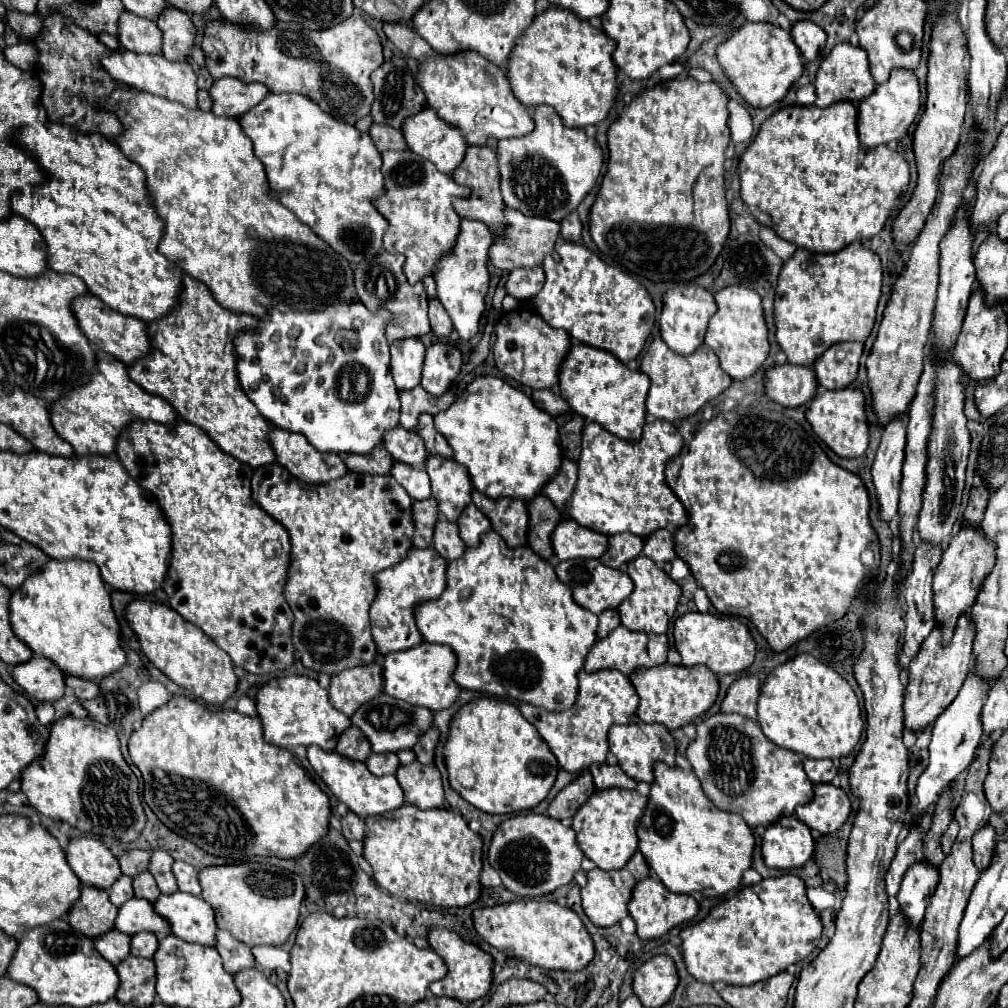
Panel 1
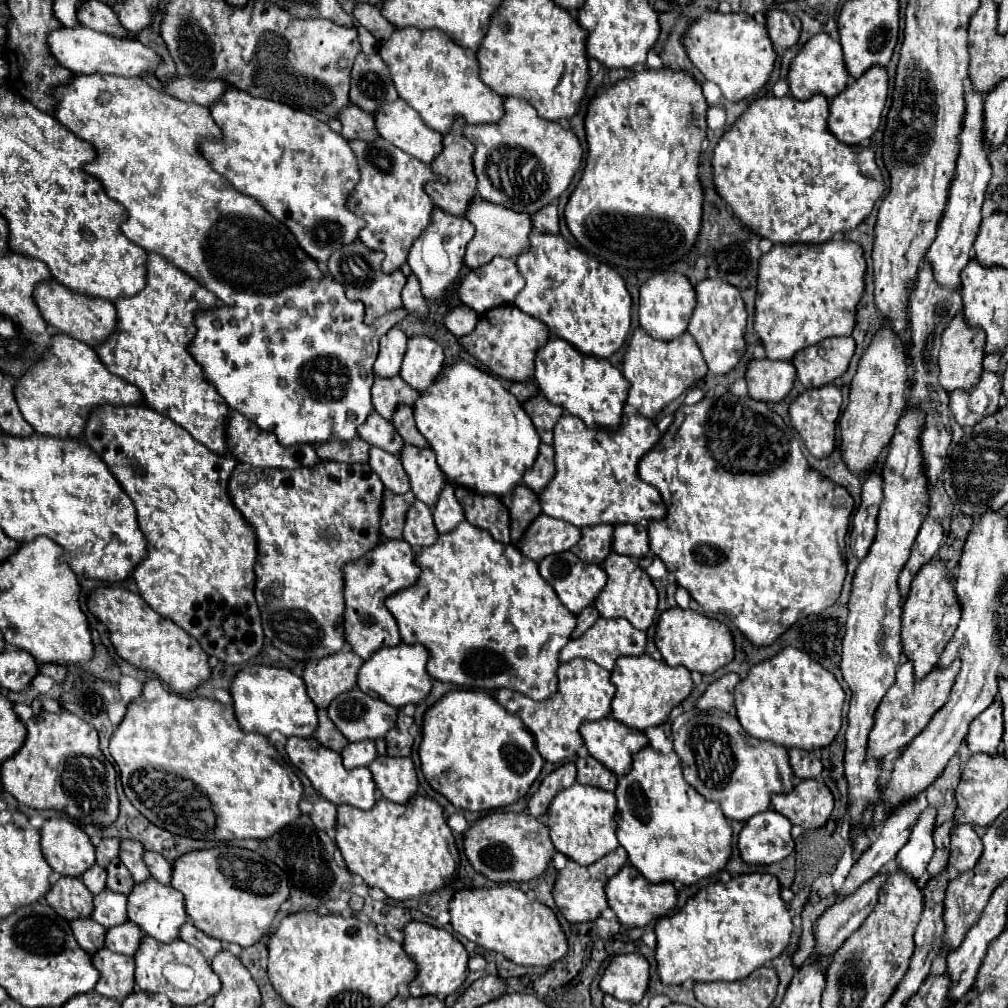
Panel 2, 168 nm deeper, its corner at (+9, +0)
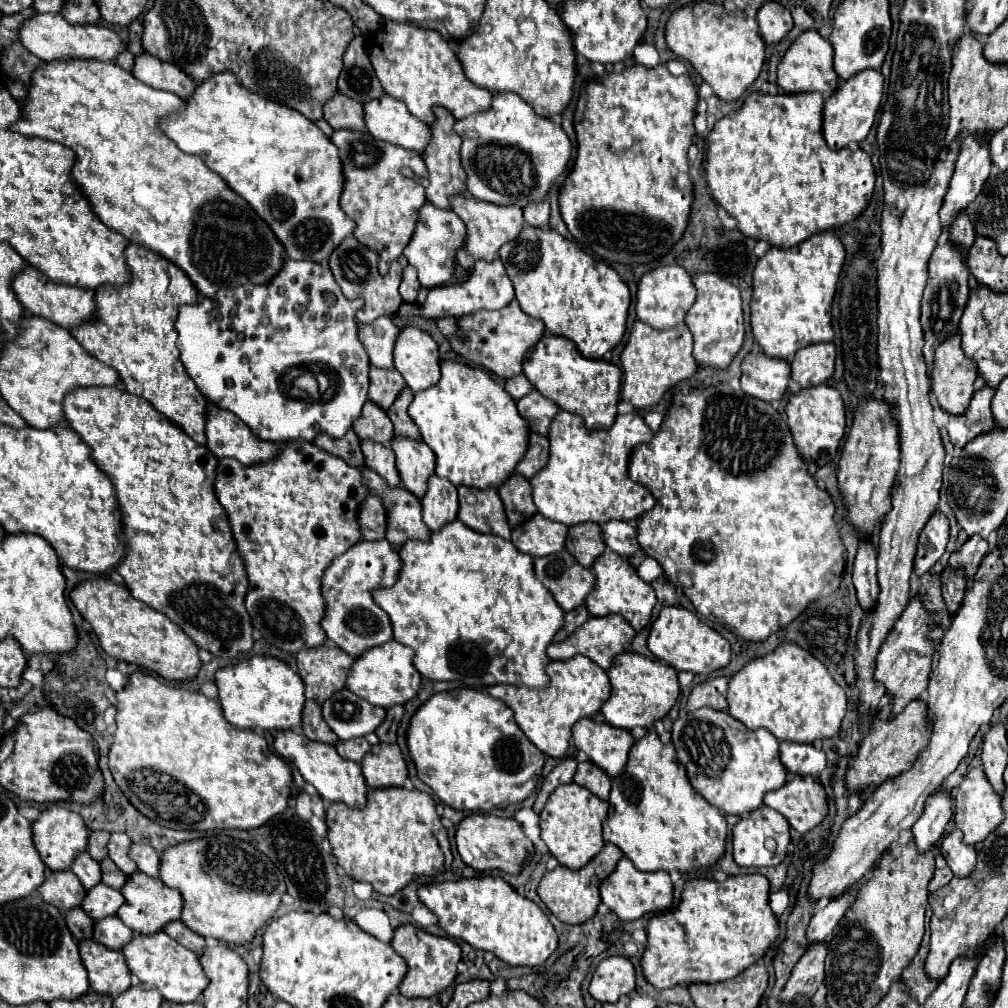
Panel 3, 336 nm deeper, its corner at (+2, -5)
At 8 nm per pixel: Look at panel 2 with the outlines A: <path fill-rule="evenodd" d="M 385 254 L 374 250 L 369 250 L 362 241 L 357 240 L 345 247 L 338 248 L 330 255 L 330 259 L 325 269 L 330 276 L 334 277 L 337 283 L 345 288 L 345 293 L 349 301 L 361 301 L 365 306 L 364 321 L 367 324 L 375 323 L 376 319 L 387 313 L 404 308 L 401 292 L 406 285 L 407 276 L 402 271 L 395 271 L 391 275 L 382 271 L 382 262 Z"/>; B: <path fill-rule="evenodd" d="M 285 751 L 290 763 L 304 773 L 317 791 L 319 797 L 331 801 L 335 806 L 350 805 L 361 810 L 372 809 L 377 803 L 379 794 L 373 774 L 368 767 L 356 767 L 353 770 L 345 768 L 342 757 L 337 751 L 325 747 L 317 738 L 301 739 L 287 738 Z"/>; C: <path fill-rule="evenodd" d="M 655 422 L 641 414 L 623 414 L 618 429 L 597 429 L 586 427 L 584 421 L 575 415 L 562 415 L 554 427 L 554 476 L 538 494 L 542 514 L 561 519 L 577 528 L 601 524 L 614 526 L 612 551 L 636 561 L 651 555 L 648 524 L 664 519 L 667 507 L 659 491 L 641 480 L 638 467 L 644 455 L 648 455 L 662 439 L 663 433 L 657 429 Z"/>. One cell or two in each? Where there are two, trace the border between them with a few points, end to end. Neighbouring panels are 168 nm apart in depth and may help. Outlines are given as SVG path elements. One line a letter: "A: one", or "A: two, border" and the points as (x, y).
A: one
B: one
C: two, border (648, 523), (644, 520), (635, 523), (618, 523), (614, 526)

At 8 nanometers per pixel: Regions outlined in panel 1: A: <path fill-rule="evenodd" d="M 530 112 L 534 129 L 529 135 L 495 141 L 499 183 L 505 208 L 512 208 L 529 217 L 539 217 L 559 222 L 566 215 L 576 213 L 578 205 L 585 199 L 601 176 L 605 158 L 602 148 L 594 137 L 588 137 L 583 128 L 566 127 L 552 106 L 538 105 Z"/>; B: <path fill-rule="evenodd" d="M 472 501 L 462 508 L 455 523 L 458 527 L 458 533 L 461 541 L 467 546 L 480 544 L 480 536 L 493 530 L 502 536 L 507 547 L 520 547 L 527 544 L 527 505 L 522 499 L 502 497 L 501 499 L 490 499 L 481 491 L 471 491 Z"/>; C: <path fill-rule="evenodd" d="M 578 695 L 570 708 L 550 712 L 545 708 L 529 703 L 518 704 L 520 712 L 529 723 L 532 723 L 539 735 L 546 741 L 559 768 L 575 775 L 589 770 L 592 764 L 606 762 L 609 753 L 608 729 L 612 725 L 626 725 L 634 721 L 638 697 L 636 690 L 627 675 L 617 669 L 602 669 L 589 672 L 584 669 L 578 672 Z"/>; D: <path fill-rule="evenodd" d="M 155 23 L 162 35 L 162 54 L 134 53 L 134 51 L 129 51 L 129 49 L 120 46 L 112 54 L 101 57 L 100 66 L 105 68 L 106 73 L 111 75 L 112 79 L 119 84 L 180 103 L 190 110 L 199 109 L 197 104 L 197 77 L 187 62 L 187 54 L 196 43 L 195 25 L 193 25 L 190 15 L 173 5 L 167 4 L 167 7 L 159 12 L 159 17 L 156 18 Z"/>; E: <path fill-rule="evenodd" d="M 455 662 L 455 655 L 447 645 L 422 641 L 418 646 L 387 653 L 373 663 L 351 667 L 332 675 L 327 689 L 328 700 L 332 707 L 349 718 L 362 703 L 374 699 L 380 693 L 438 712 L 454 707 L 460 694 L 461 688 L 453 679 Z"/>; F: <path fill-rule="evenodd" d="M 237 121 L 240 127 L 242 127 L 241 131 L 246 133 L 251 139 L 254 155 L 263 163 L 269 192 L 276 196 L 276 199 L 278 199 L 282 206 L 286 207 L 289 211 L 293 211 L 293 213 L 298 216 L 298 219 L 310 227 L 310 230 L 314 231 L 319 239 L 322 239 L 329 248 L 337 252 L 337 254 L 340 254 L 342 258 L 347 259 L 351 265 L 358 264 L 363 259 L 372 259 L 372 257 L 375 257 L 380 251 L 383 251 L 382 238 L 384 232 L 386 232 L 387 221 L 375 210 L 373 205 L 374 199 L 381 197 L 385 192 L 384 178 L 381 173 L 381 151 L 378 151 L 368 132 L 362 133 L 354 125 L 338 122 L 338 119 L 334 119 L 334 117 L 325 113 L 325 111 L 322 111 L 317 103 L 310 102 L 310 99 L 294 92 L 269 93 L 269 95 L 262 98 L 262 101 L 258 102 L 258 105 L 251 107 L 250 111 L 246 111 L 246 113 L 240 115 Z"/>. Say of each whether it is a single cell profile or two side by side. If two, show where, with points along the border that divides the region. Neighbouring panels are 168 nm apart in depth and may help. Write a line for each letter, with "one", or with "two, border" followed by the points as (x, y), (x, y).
A: one
B: two, border (471, 501), (486, 517), (492, 529)
C: one
D: two, border (160, 54), (170, 60), (186, 60)
E: two, border (380, 659), (381, 690), (383, 692)
F: one

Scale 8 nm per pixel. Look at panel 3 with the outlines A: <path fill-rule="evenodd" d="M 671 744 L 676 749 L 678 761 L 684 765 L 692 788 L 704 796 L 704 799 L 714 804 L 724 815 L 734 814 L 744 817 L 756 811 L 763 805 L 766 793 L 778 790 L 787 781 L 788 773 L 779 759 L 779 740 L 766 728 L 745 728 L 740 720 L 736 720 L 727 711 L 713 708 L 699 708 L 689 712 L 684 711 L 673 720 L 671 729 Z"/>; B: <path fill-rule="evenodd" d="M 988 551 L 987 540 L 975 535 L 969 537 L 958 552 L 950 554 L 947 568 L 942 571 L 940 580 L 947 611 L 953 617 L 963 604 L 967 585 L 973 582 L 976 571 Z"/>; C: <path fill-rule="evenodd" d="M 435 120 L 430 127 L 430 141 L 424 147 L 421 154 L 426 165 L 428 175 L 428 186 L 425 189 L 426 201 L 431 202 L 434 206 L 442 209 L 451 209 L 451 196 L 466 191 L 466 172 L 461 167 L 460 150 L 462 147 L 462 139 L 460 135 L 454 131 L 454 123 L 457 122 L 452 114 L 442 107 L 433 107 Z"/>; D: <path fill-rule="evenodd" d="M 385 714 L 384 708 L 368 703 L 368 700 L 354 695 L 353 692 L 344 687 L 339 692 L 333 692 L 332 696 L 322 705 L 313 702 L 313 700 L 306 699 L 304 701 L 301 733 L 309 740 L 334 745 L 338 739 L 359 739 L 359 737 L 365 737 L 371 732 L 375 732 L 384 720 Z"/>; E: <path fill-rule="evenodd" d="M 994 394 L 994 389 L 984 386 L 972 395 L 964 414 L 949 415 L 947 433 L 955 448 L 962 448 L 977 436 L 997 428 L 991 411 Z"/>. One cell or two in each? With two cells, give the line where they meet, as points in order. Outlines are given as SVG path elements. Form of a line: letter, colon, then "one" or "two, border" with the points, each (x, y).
A: one
B: two, border (947, 567), (959, 569), (967, 584)
C: one
D: two, border (321, 705), (323, 720), (339, 738)
E: one

